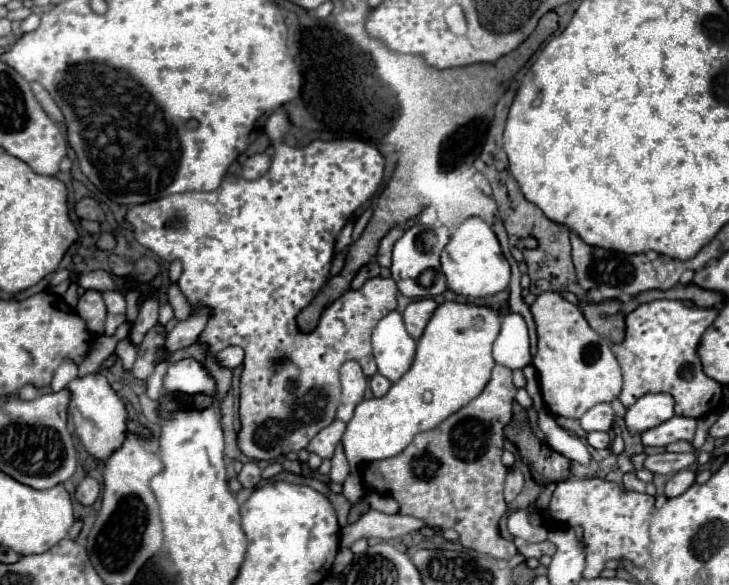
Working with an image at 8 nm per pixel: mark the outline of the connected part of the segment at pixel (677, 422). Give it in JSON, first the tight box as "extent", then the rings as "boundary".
{"extent":[641,417,697,447],"boundary":[[[671,417],[669,421],[641,433],[641,443],[651,447],[665,447],[673,441],[693,441],[697,421],[693,417]]]}

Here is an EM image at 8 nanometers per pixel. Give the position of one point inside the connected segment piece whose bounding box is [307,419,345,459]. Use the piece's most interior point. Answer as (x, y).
(324, 443)

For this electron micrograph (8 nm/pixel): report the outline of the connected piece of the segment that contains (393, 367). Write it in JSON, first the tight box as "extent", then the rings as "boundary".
{"extent":[373,311,415,381],"boundary":[[[399,311],[387,313],[373,331],[373,357],[377,369],[389,381],[401,379],[413,363],[415,339],[409,337]]]}

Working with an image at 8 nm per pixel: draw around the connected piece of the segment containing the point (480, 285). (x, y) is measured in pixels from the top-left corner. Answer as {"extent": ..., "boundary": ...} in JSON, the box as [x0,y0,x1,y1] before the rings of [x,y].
{"extent":[441,217,511,297],"boundary":[[[469,217],[463,225],[459,225],[449,241],[449,245],[441,253],[443,273],[447,277],[449,289],[463,295],[463,297],[489,297],[497,295],[509,285],[511,267],[509,261],[503,257],[499,241],[491,227],[481,221],[479,217]]]}

